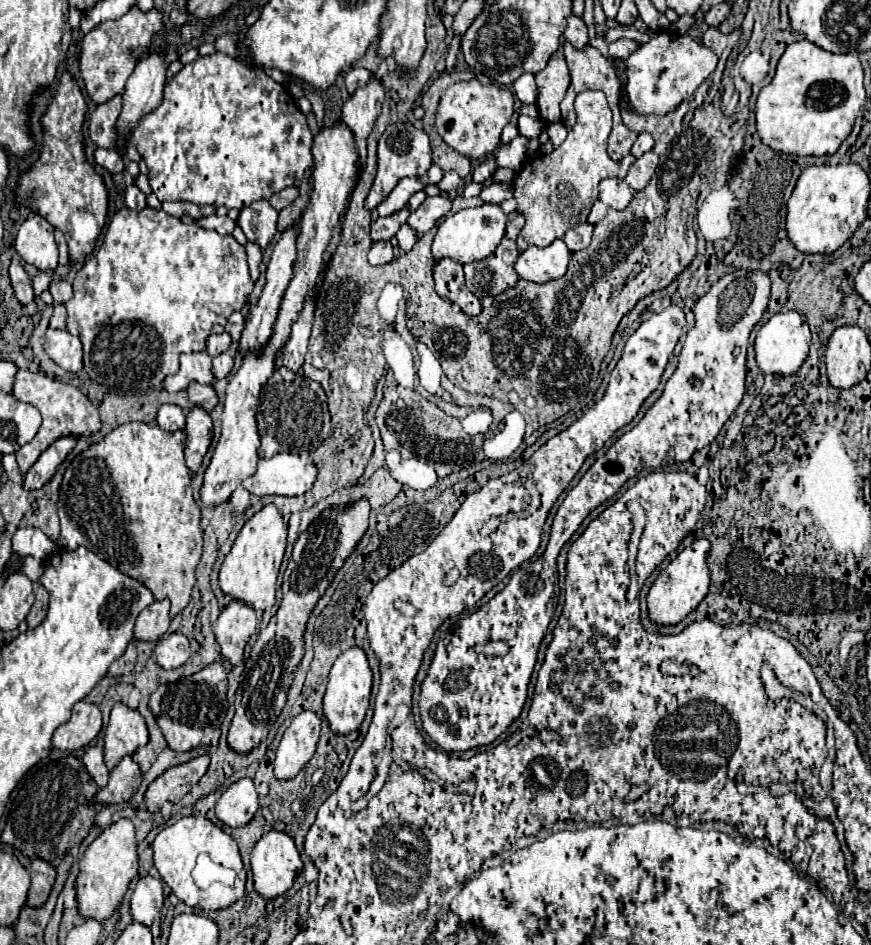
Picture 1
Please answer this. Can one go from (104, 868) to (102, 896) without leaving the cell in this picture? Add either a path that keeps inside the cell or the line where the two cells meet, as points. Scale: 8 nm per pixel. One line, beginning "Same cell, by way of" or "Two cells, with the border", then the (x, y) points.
Same cell, by way of (109, 882)

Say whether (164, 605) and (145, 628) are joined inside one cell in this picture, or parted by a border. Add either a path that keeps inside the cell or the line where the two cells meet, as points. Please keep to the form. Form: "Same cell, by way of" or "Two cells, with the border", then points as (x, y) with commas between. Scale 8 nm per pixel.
Same cell, by way of (158, 629)

